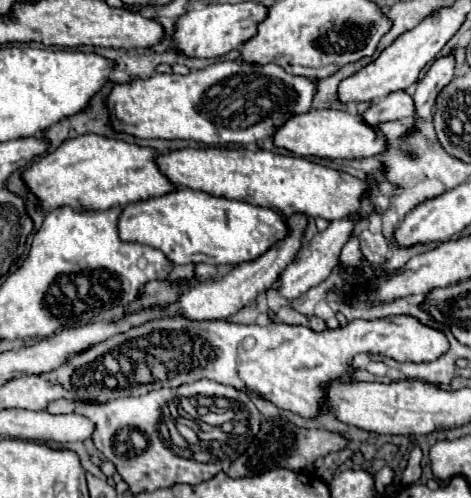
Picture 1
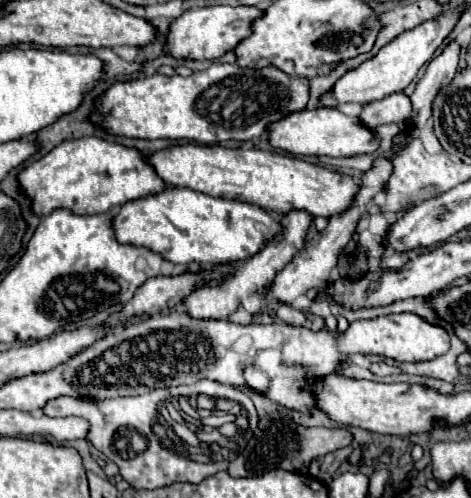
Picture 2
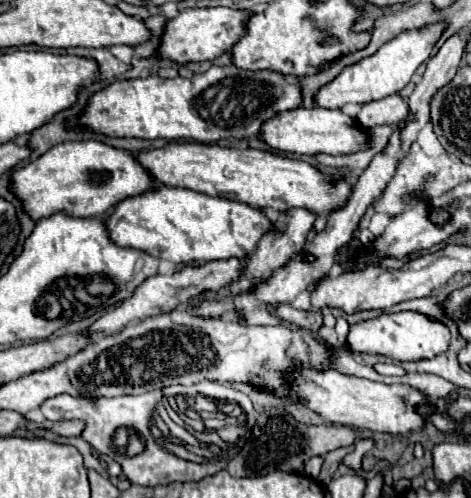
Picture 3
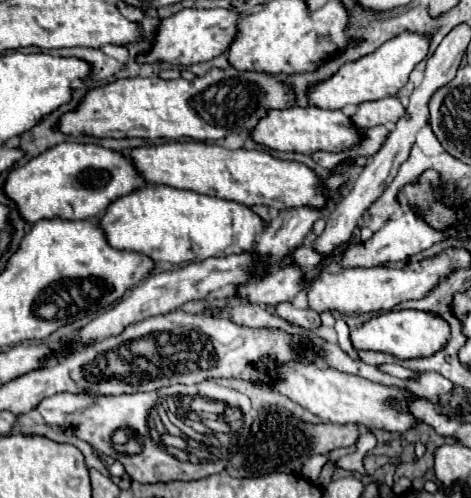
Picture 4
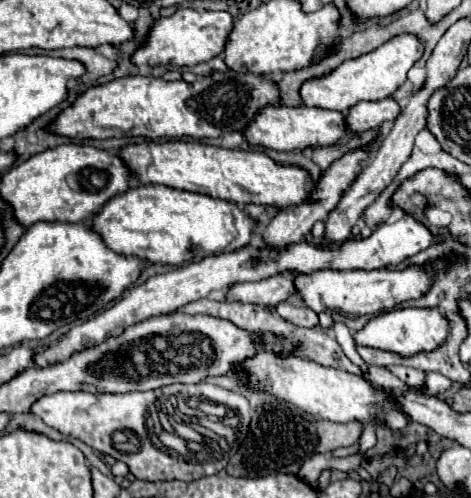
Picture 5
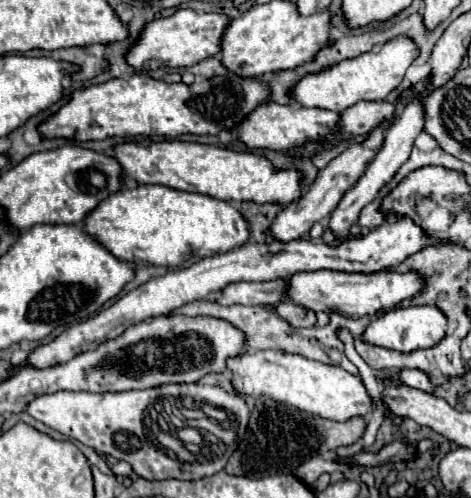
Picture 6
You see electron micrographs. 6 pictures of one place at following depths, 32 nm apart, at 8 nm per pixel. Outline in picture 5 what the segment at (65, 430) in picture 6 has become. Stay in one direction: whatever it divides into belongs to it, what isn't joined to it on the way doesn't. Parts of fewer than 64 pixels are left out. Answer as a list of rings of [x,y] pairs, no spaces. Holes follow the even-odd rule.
[[[56,392],[52,396],[40,398],[32,412],[38,414],[48,426],[60,430],[62,434],[70,434],[88,446],[92,446],[100,454],[108,454],[120,462],[124,462],[138,480],[156,482],[156,480],[198,480],[204,476],[212,476],[226,466],[226,458],[212,460],[204,464],[192,464],[178,458],[172,458],[168,452],[158,450],[148,438],[146,430],[146,412],[154,404],[154,392],[126,392],[126,394],[88,394],[88,392]]]

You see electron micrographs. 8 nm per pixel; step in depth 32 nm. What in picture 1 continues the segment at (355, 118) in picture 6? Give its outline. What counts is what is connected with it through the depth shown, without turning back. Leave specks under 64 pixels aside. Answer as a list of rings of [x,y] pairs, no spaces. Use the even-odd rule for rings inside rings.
[[[400,90],[400,92],[388,94],[384,100],[372,104],[364,112],[364,120],[370,126],[378,126],[380,122],[386,122],[386,120],[402,120],[408,116],[414,116],[414,112],[416,112],[416,106],[414,106],[412,96],[404,90]]]

